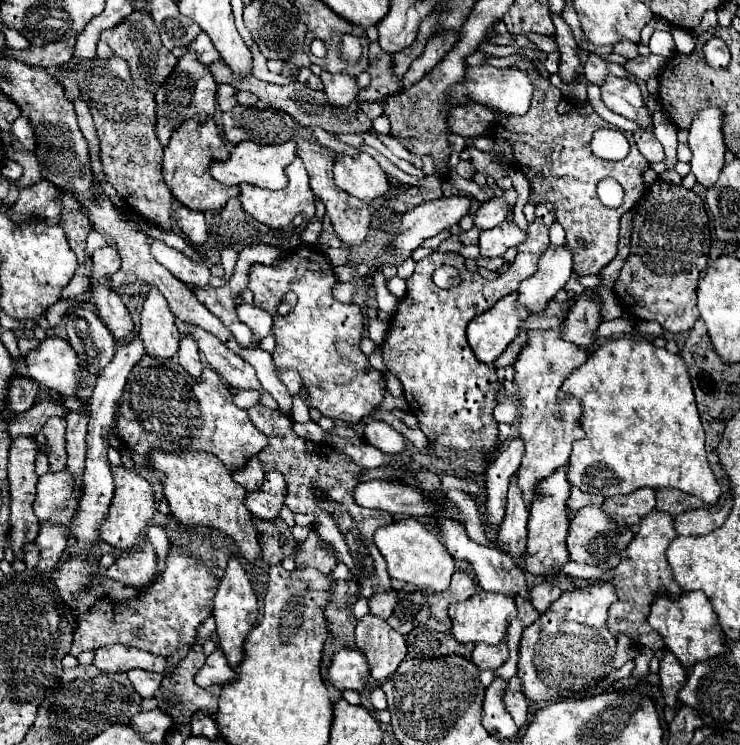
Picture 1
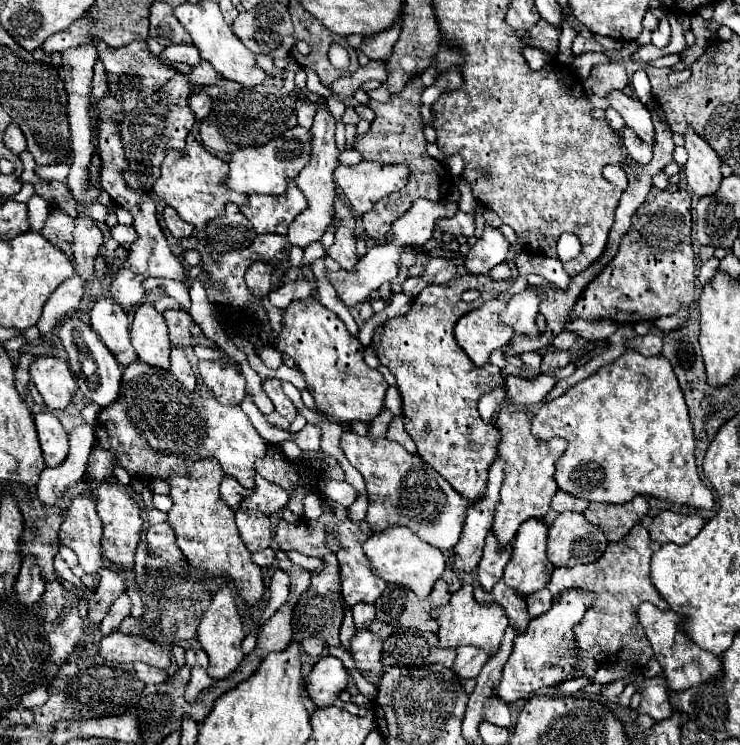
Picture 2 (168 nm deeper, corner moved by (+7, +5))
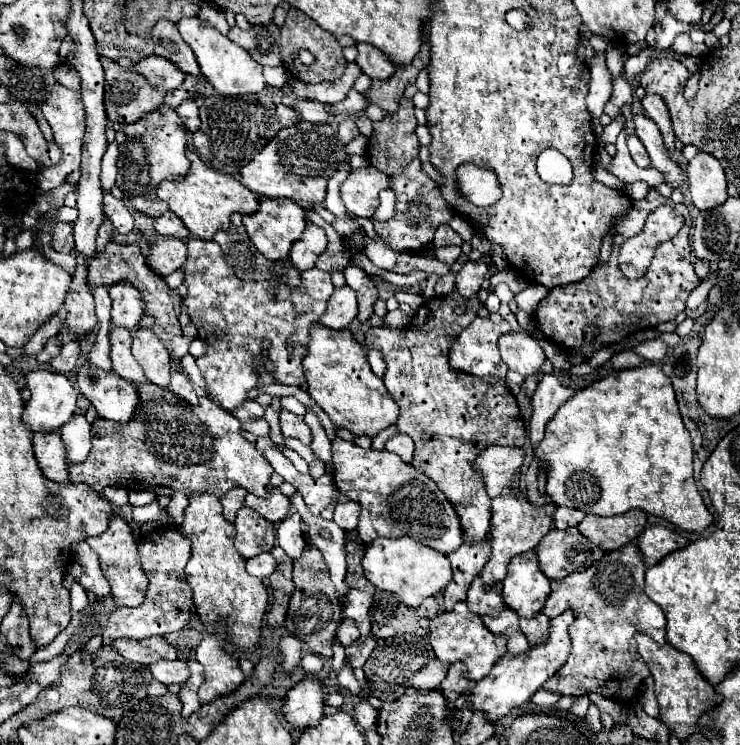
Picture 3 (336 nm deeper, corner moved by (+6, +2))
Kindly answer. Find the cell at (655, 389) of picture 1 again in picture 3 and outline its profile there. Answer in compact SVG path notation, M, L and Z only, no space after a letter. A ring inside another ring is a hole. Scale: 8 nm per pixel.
M654 364L614 372L566 400L548 422L544 442L536 448L524 478L526 496L534 506L544 506L550 498L556 506L576 508L594 516L616 516L638 508L686 532L704 532L712 524L712 514L694 484L692 440L680 418L670 378ZM540 474L546 476L544 496L538 490Z

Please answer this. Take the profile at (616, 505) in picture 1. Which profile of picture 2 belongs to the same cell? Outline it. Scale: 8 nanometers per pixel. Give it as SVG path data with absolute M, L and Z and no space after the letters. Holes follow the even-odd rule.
M635 495L631 501L623 505L611 505L611 503L589 503L589 507L583 511L587 521L599 525L609 541L623 539L635 521L641 521L649 513L649 503L645 495Z

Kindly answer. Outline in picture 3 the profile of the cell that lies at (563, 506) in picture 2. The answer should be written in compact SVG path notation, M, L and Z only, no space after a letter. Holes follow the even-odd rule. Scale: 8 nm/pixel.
M568 508L554 510L554 528L558 528L558 530L578 526L582 520L584 520L584 512L580 512L580 510L568 510Z

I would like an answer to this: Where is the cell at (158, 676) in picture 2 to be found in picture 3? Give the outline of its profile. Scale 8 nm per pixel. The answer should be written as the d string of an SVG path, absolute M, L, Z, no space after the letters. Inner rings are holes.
M162 660L162 662L156 662L152 666L148 666L152 676L162 682L162 684L182 684L188 680L190 676L190 670L186 666L184 660L174 660L174 662L168 662L168 660Z

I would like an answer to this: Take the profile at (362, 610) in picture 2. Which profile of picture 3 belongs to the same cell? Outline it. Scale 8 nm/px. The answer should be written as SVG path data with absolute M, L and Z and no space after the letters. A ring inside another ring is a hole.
M342 620L342 624L338 626L336 630L336 640L342 644L342 646L350 646L352 642L356 642L360 638L360 632L356 630L356 624L354 622L348 622L348 620Z

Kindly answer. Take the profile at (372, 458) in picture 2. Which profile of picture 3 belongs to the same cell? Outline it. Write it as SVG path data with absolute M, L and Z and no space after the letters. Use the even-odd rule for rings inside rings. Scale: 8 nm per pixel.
M334 438L332 464L336 488L344 492L348 500L360 504L356 532L362 542L408 536L442 554L450 554L464 544L464 532L460 530L460 522L448 498L444 498L426 474L420 474L420 470L402 462L400 456L388 450L364 450L354 442Z

